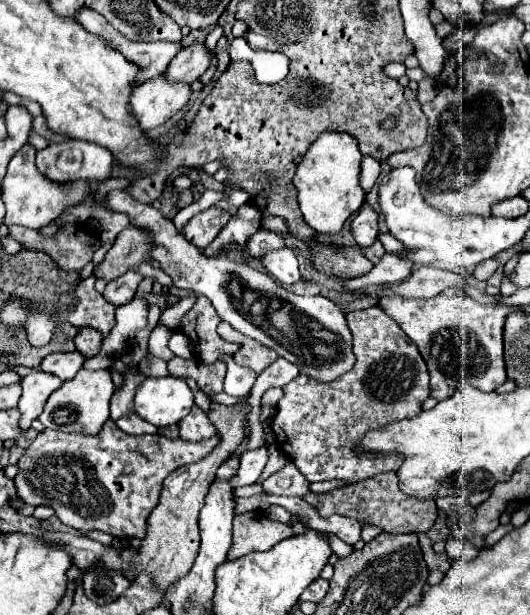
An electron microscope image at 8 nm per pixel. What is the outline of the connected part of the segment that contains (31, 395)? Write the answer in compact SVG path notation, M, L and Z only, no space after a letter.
M36 370L22 380L22 398L18 402L18 410L22 412L22 420L20 420L22 430L28 430L32 420L42 414L48 396L56 388L60 388L60 384L62 384L60 378L42 370Z

